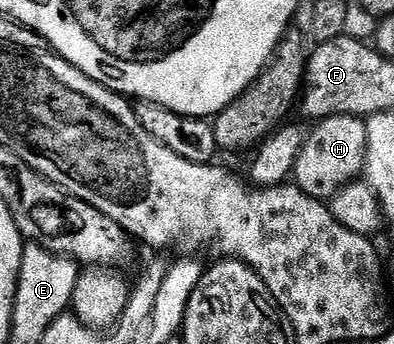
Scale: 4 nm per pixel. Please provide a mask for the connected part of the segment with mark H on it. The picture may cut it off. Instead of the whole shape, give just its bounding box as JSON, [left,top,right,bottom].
[292,115,367,201]

